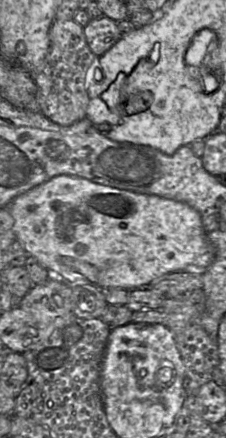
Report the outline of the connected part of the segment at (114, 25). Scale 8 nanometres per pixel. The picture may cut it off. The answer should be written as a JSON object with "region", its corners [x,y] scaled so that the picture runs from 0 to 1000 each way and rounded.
{"region":[[[469,37],[398,46],[372,62],[372,78],[398,114],[429,130],[473,119],[540,82],[522,50]]]}

